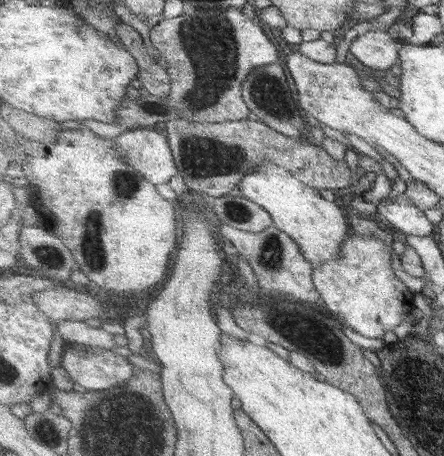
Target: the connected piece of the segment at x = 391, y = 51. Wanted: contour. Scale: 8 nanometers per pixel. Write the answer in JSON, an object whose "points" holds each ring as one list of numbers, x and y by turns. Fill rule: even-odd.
{"points":[[387,28,361,31,349,50,365,66,372,70,391,70,400,59,401,41,391,38]]}

